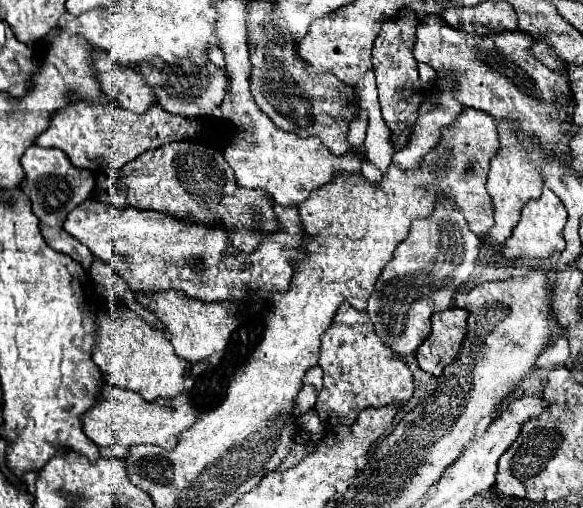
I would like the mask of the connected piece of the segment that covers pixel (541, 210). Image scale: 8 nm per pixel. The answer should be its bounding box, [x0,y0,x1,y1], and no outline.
[501,188,567,260]

